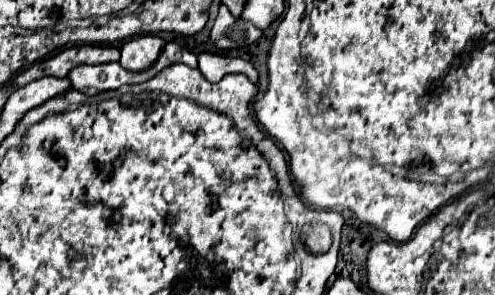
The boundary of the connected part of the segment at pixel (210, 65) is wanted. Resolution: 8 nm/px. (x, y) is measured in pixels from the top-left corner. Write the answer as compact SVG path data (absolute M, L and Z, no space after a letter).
M202 53L202 55L198 55L198 63L200 63L198 69L202 71L202 75L212 83L220 81L228 73L244 73L252 83L256 83L256 79L258 79L258 73L252 67L252 63L244 61L244 59Z

